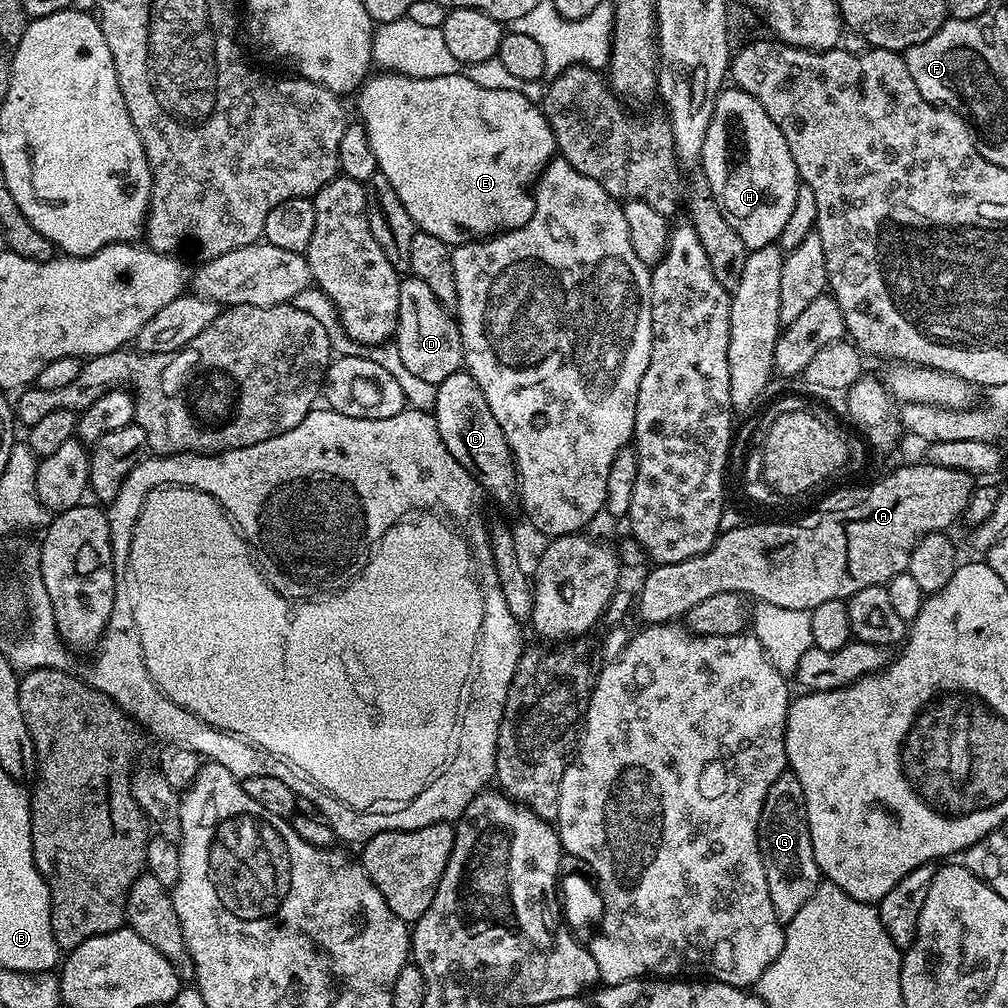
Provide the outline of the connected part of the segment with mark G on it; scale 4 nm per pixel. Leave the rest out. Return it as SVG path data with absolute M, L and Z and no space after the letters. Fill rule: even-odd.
M790 770L774 778L774 786L766 790L766 798L762 802L762 814L758 818L758 846L762 866L766 870L766 886L770 890L770 902L774 906L774 914L780 923L786 926L792 921L794 914L798 914L798 910L806 906L806 902L822 882L820 867L816 865L810 842L802 786Z

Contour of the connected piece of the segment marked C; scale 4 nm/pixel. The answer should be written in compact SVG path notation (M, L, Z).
M466 370L450 374L441 384L436 385L437 400L434 409L438 434L454 454L454 458L474 478L478 478L481 489L484 488L500 504L515 505L518 500L518 477L516 460L512 456L510 446L506 442L506 434L502 434L502 426L498 426L498 418L490 411L486 402L486 394L482 394L482 386L474 382L474 378Z

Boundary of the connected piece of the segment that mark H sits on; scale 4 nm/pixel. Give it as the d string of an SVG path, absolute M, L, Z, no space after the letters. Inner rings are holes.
M735 86L725 87L717 95L698 164L704 167L707 191L747 248L779 241L802 181L782 130L770 122L770 114L754 97Z

